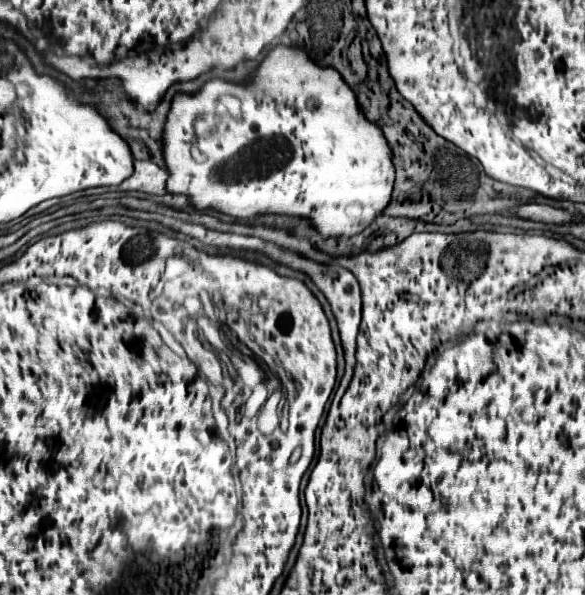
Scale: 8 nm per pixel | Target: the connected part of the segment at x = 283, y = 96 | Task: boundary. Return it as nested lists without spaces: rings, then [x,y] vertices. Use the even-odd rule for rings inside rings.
[[[275,46],[267,54],[267,58],[261,62],[261,66],[255,74],[255,82],[251,86],[233,86],[233,84],[227,84],[223,80],[211,80],[211,82],[205,84],[203,92],[199,92],[197,96],[175,96],[171,112],[167,116],[163,144],[165,144],[163,152],[165,152],[167,172],[169,172],[167,192],[189,194],[197,210],[215,208],[215,210],[231,214],[235,218],[249,218],[249,216],[255,216],[255,214],[307,216],[307,218],[311,218],[313,226],[325,238],[327,236],[353,236],[353,234],[365,230],[373,222],[373,218],[389,204],[391,190],[393,190],[393,180],[395,180],[395,168],[393,168],[393,162],[391,162],[391,150],[387,146],[387,140],[383,138],[383,134],[379,132],[379,128],[375,124],[371,124],[363,118],[363,114],[359,112],[359,106],[357,106],[355,94],[341,80],[339,72],[335,72],[333,68],[315,66],[299,48],[291,48],[291,46]],[[236,100],[241,102],[241,116],[243,116],[241,122],[235,122],[229,116],[228,109]]]

